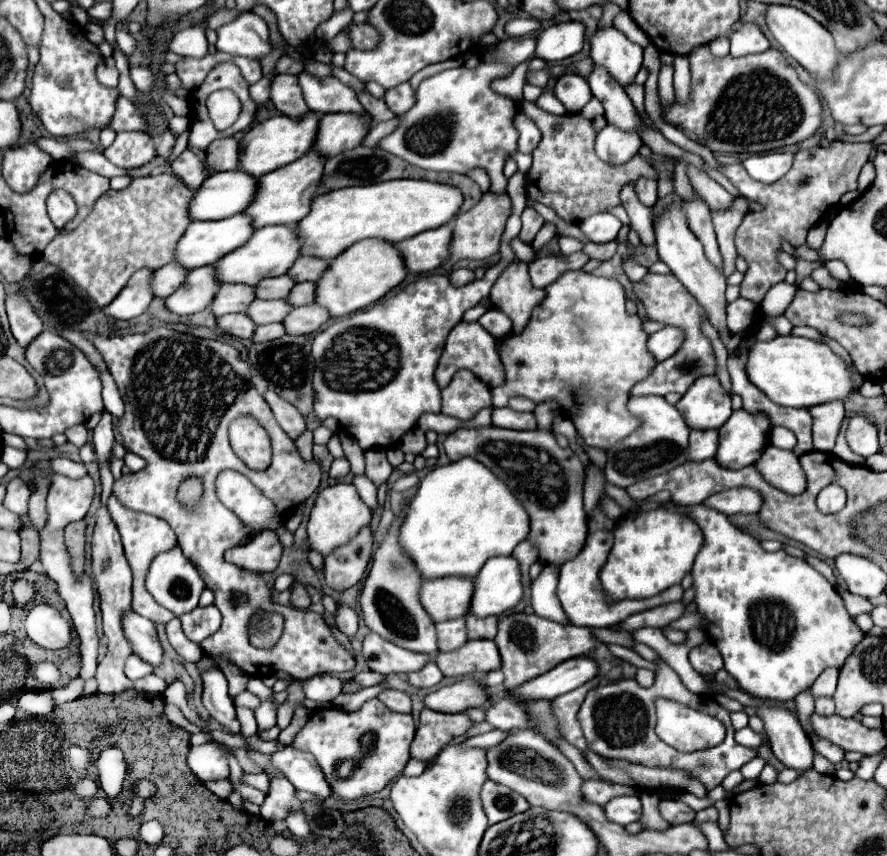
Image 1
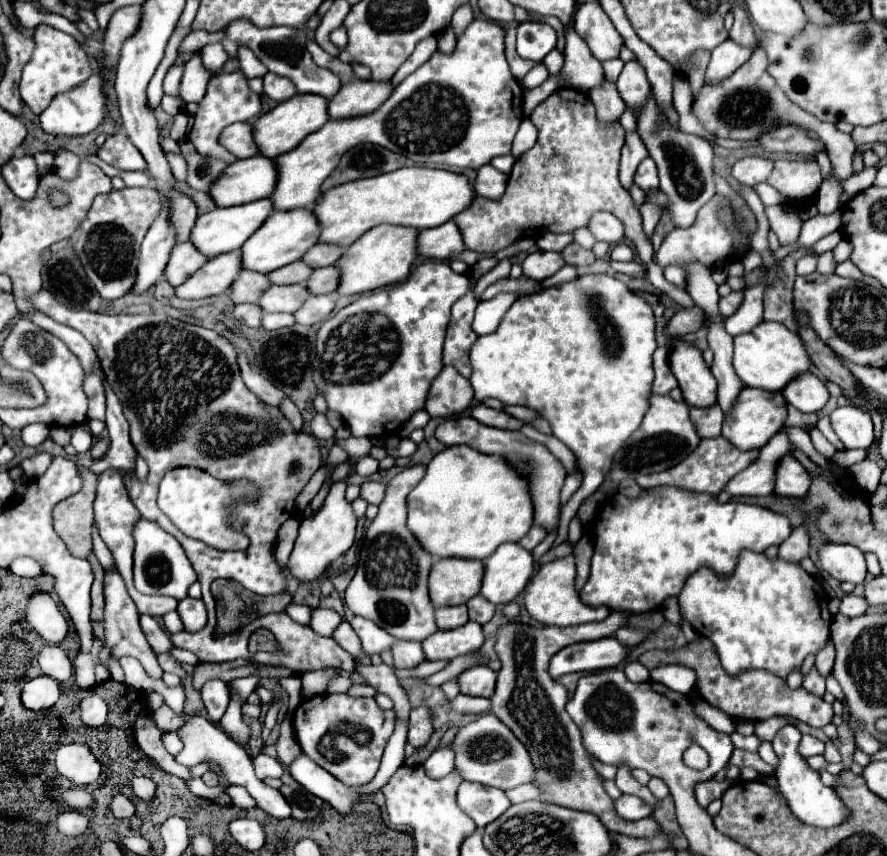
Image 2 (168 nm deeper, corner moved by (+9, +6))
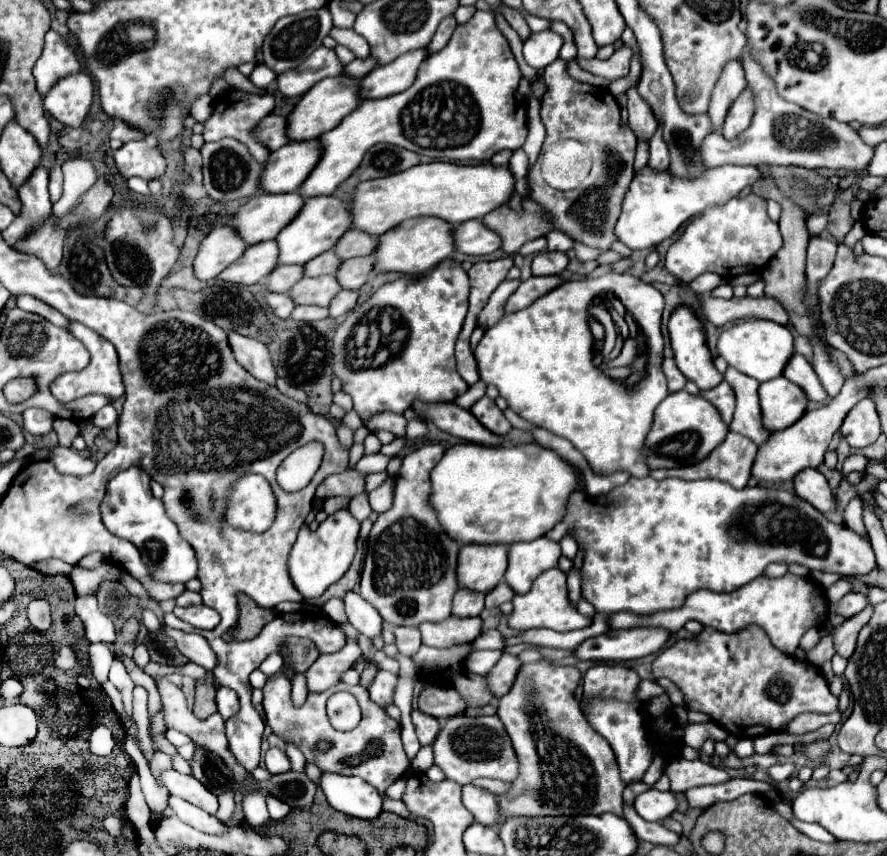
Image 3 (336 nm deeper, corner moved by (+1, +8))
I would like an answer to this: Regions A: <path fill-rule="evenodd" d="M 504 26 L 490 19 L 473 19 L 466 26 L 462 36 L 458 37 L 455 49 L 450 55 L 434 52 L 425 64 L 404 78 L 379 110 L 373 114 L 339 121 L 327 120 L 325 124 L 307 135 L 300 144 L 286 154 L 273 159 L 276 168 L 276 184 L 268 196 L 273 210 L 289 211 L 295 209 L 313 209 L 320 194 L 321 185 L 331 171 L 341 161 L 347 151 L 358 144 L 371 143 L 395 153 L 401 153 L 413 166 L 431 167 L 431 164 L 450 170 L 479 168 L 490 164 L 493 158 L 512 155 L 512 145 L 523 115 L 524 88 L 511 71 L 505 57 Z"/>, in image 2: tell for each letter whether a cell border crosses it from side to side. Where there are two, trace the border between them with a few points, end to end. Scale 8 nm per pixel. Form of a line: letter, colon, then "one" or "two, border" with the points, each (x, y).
A: one

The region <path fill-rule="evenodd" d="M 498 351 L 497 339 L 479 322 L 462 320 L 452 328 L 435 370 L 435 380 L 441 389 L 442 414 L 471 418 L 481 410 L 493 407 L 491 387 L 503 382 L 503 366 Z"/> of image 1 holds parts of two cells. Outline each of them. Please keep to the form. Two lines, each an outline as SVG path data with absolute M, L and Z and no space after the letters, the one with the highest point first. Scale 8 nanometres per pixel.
M464 320L458 322L450 331L444 351L442 351L442 357L435 370L436 383L438 383L440 389L443 389L452 381L456 372L466 369L466 371L474 373L478 379L489 387L502 385L503 366L498 351L497 339L487 332L479 322L466 322Z
M466 369L459 370L454 374L452 381L441 389L441 413L450 417L471 418L476 417L481 410L492 408L491 387Z

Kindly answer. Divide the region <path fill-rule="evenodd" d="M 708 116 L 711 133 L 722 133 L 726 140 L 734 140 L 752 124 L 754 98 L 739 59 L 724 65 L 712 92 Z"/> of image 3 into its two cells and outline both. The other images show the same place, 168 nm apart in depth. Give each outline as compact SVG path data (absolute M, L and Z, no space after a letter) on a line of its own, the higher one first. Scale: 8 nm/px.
M739 59L728 61L727 65L723 67L723 73L721 73L711 96L708 109L711 133L722 133L728 109L747 88L748 84L742 63L739 63Z
M748 87L737 97L735 103L728 109L727 117L724 120L722 136L726 140L734 140L740 136L749 125L752 124L754 117L754 98L752 90Z

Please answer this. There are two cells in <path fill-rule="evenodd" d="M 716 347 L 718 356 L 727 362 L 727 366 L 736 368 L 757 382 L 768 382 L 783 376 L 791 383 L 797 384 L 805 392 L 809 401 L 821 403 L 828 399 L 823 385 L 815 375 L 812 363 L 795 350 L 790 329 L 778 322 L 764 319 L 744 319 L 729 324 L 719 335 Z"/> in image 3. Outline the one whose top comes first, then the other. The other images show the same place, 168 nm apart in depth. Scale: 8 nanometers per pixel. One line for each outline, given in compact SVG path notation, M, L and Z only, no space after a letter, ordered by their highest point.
M744 319L725 326L716 347L718 356L727 362L727 366L736 368L760 383L782 376L796 352L790 329L764 319Z
M797 351L790 358L790 363L787 363L782 376L790 380L791 383L797 384L805 392L809 401L821 403L828 399L823 385L821 385L819 378L815 375L812 363L808 362Z

